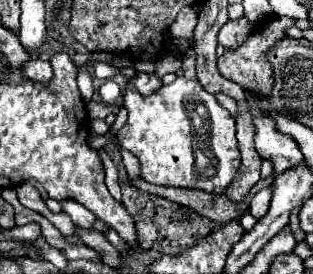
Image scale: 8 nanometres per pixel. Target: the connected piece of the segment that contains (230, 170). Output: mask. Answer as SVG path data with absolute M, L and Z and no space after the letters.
M180 76L146 98L134 86L126 86L124 108L128 110L128 122L116 136L138 158L140 178L160 186L224 194L242 164L234 118L198 80Z

